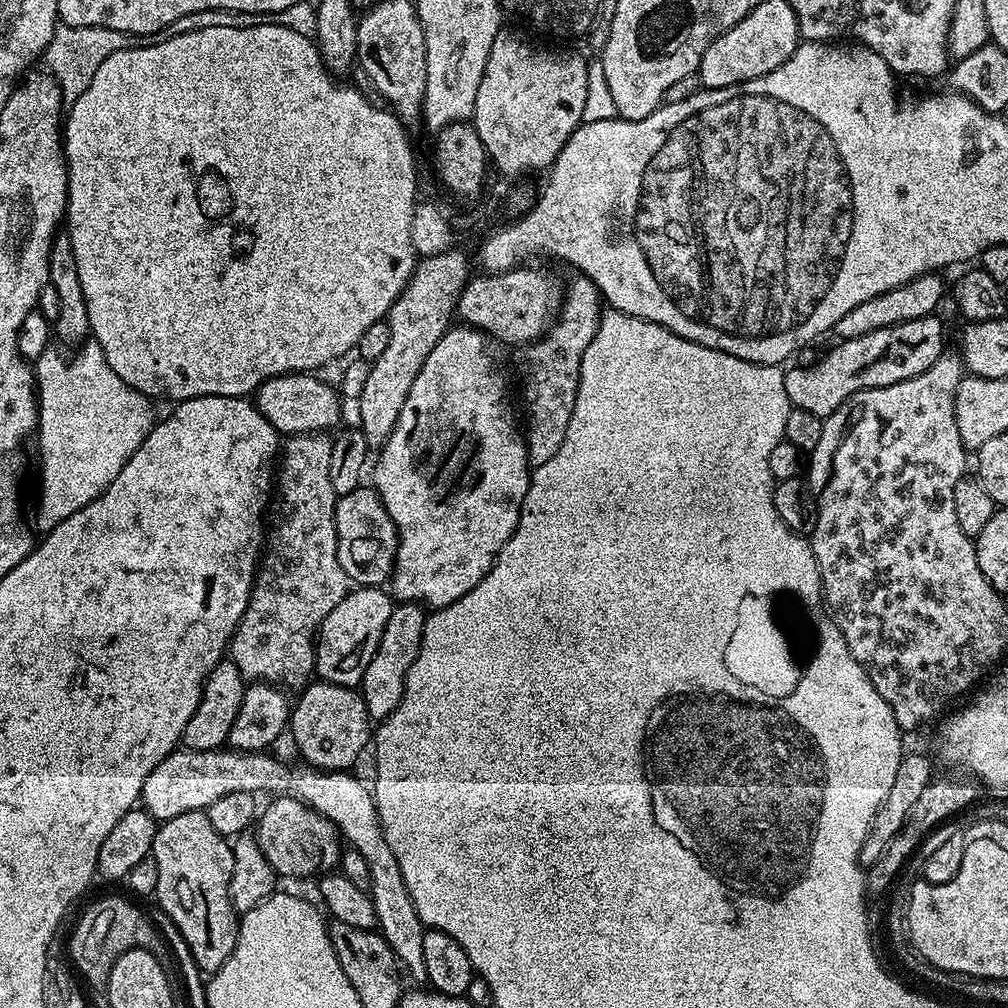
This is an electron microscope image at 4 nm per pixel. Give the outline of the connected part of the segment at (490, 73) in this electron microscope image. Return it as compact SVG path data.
M502 26L498 30L498 34L494 34L494 46L490 46L490 58L486 58L486 70L482 74L482 83L478 85L478 98L474 98L474 110L472 111L471 123L475 124L478 130L478 138L482 138L482 146L488 152L488 158L493 169L497 168L504 176L520 176L516 178L524 178L527 172L536 172L541 170L547 170L552 167L553 162L558 158L558 154L562 150L562 146L566 146L566 142L570 138L570 134L574 134L574 130L579 128L582 123L582 105L586 102L586 74L588 73L589 61L584 60L584 56L580 52L555 52L552 48L543 48L540 44L535 44L532 40L527 40L520 32L515 32L514 29L508 28L508 26Z

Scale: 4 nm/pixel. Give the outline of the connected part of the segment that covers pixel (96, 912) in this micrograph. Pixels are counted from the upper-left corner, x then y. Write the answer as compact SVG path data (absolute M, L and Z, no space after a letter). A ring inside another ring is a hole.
M104 894L100 897L104 904L93 899L92 902L96 908L89 903L83 909L84 913L81 914L80 921L77 922L76 929L72 932L68 952L72 955L71 967L79 973L82 980L82 975L84 975L83 983L93 984L94 987L103 989L110 978L110 970L114 962L122 954L126 954L126 950L144 948L147 952L160 954L165 951L165 947L160 933L156 931L155 924L151 920L144 924L144 920L149 916L145 909L140 909L138 905L131 904L130 901L123 900L120 896Z

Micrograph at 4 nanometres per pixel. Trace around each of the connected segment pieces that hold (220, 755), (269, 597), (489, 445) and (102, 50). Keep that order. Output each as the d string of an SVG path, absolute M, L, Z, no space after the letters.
M177 750L171 752L146 778L142 786L139 803L145 812L149 812L157 822L170 818L178 818L187 812L206 810L218 798L226 798L226 794L234 792L272 792L276 796L289 796L301 800L307 808L312 808L319 816L326 817L336 825L341 837L370 866L370 886L367 893L374 902L376 928L384 941L394 950L397 960L416 980L427 981L426 966L422 962L422 938L425 934L424 923L414 910L412 895L406 890L406 882L402 878L400 863L395 850L386 842L386 834L382 830L382 822L378 818L376 803L372 797L372 789L363 784L351 771L322 772L318 768L299 766L287 768L280 760L262 752L233 752L217 750L214 752L194 752Z
M305 432L303 434L292 434L287 437L282 448L282 455L278 460L278 475L274 480L274 499L270 504L272 512L272 524L267 525L266 539L262 545L262 555L256 569L256 579L252 582L252 593L248 599L244 613L242 614L236 632L230 641L230 659L234 666L238 666L241 676L248 682L263 682L283 686L285 689L296 688L300 690L309 683L316 666L316 649L314 641L320 624L342 602L342 598L350 591L350 581L346 570L342 570L342 562L338 562L338 538L336 537L336 501L338 499L334 486L330 486L330 450L332 449L332 436L323 432Z
M449 327L438 346L430 350L430 358L422 362L422 370L418 370L418 378L414 378L406 402L402 402L402 414L398 414L390 438L379 449L380 457L370 480L396 527L391 595L397 601L418 604L428 610L458 602L492 569L497 554L518 526L530 475L524 433L521 425L516 425L508 401L501 349L487 332L456 327Z
M57 23L42 60L43 63L48 63L47 71L58 82L65 105L71 106L78 98L78 94L82 94L82 90L86 90L86 86L90 86L90 78L94 78L98 66L102 66L102 62L106 62L106 58L110 58L110 54L123 48L138 48L141 43L141 37L131 36L118 30Z

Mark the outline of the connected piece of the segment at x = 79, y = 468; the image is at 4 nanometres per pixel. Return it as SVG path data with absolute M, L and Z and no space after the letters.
M89 339L75 349L73 356L67 356L60 346L50 346L34 361L34 383L38 397L38 415L34 429L36 444L40 447L40 505L36 508L35 527L41 533L49 532L58 522L70 518L82 506L98 498L122 474L122 466L130 462L134 450L142 446L153 423L153 401L134 390L106 362L102 346Z

